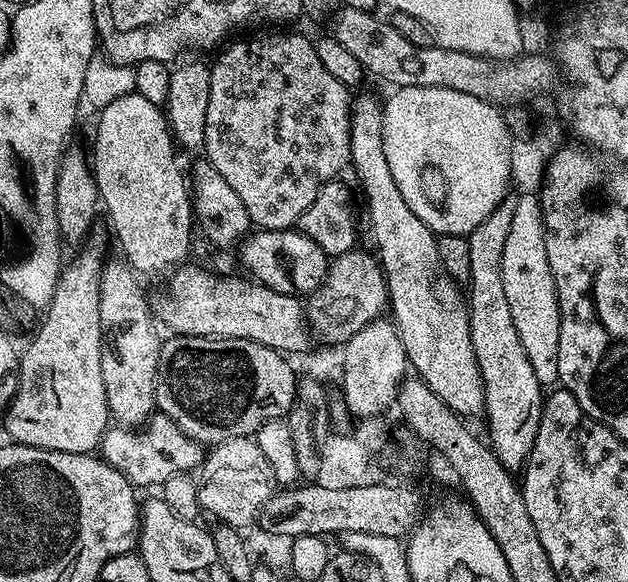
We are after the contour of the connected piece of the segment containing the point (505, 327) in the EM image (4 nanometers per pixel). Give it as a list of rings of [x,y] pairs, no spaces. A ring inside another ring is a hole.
[[[504,198],[476,229],[466,235],[469,274],[465,281],[465,299],[473,352],[477,354],[477,366],[481,370],[483,383],[486,439],[501,466],[508,470],[522,469],[530,458],[545,399],[544,385],[540,384],[537,374],[533,374],[533,366],[517,335],[517,326],[513,326],[513,313],[505,298],[505,282],[501,282],[501,254],[505,254],[505,238],[509,238],[514,209],[515,200]]]

